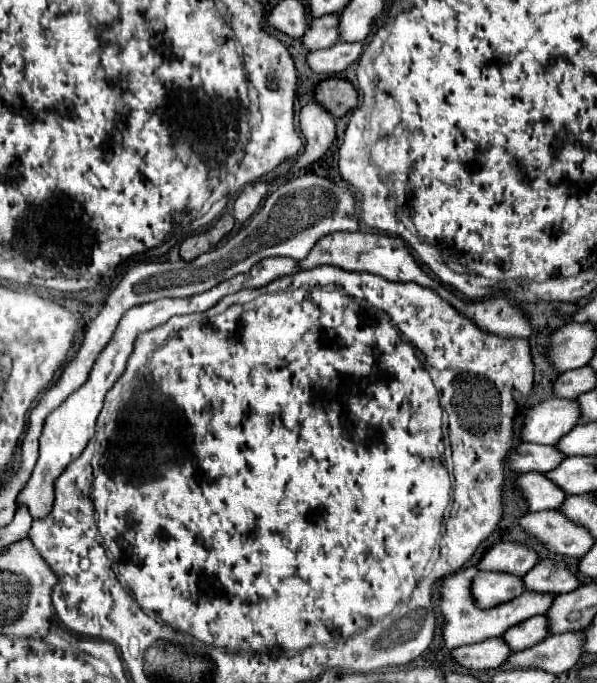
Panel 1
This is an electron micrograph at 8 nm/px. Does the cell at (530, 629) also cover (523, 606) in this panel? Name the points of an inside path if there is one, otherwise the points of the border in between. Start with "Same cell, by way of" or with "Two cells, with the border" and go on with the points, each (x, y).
Two cells, with the border (501, 637), (509, 628), (531, 619), (533, 616), (545, 615)

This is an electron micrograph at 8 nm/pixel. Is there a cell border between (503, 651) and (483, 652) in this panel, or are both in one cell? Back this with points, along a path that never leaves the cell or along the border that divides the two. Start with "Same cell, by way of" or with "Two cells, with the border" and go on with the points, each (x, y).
Same cell, by way of (493, 652)

